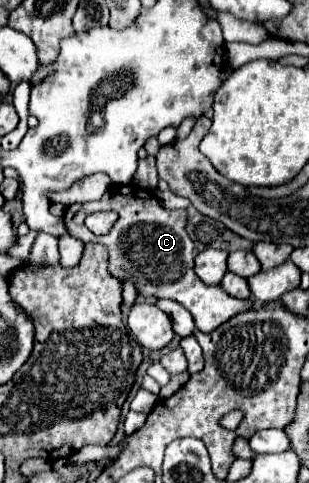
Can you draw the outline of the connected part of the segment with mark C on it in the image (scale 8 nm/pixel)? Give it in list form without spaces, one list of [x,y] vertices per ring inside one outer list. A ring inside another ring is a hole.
[[[111,185],[107,193],[95,203],[79,203],[65,209],[63,215],[65,227],[69,235],[75,239],[91,239],[101,243],[109,249],[109,273],[115,275],[119,281],[131,277],[135,281],[137,293],[143,297],[163,297],[173,299],[189,309],[193,321],[199,331],[211,333],[221,323],[231,319],[233,315],[253,307],[253,301],[241,301],[227,293],[221,287],[211,287],[199,281],[193,271],[193,241],[185,231],[187,225],[187,211],[177,209],[169,211],[161,207],[155,193],[141,189],[139,185]],[[95,211],[115,211],[119,219],[115,221],[113,229],[107,235],[95,235],[85,227],[85,217]],[[141,263],[147,263],[145,267]]]

